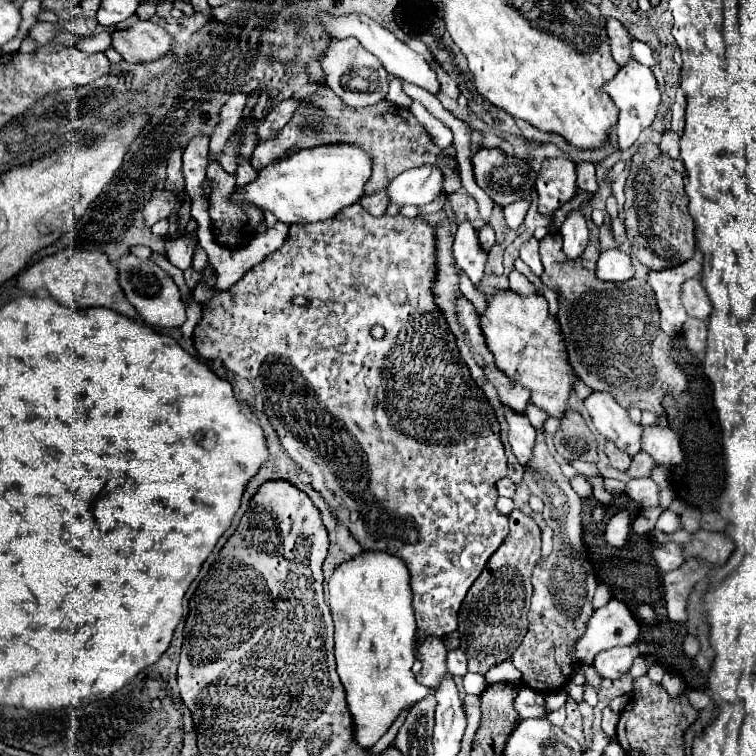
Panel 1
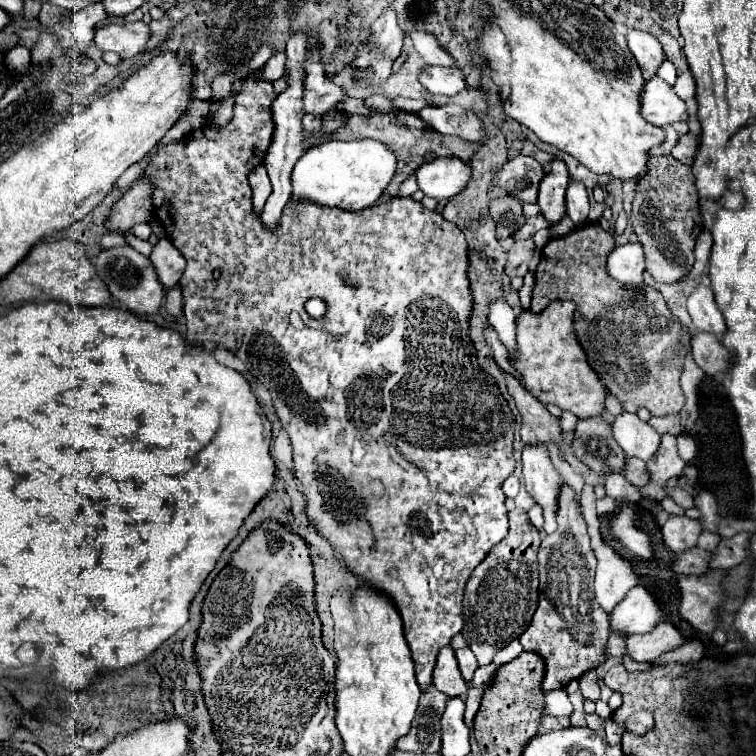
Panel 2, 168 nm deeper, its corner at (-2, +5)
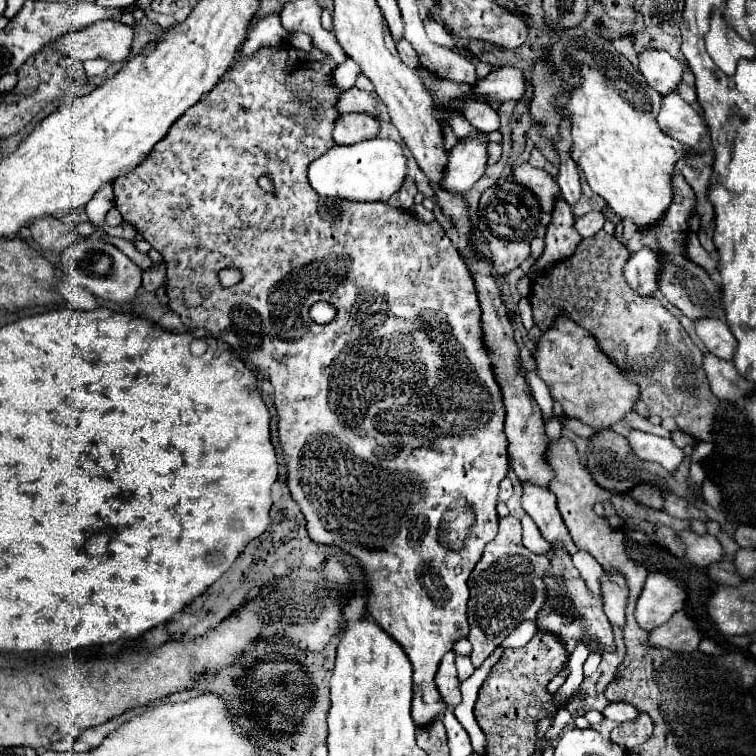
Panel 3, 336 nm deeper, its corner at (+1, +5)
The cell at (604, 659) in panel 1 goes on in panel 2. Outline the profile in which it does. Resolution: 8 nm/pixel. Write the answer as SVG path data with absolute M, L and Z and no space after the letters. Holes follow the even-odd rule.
M659 623L653 631L643 635L629 635L625 639L625 651L633 661L653 661L665 651L671 651L683 643L681 633L669 625Z

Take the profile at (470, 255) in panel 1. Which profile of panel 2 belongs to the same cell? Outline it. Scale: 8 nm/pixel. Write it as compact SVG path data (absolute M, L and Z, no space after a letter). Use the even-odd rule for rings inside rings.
M493 299L489 303L489 323L499 333L499 339L511 351L515 349L515 313L503 299Z

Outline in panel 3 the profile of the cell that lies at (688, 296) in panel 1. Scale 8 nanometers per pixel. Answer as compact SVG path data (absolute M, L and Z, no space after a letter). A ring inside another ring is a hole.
M700 319L700 321L696 321L696 333L712 355L726 359L726 361L734 359L736 339L730 333L726 323L722 323L718 319Z

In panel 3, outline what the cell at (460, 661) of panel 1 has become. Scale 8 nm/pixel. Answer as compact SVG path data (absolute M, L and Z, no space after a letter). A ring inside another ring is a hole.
M456 657L456 669L458 669L458 679L466 681L474 673L474 665L470 657Z

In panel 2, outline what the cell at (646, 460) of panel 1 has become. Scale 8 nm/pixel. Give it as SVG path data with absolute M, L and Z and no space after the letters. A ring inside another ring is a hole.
M666 433L661 437L661 443L657 453L647 461L647 469L651 475L651 481L659 487L665 487L665 481L671 477L679 477L685 469L685 461L677 455L675 437Z

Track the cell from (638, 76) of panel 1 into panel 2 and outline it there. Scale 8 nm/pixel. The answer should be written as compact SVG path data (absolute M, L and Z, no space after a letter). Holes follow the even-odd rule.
M653 75L645 81L643 93L639 99L639 113L653 125L671 125L675 121L685 121L687 107L685 103L675 95L673 87L667 85L663 79Z

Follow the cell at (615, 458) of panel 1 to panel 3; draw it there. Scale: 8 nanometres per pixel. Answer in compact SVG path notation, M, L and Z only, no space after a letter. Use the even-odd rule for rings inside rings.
M638 485L636 489L632 489L630 497L636 499L638 503L646 505L646 507L652 507L652 509L662 509L664 507L662 493L656 491L656 489L650 489L650 485Z

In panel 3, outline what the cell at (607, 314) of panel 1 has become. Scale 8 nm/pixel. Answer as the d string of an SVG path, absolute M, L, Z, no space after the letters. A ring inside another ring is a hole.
M600 231L594 237L582 239L570 259L556 263L534 281L530 295L534 323L540 331L546 331L558 315L566 315L576 325L588 329L600 349L640 387L638 415L686 419L676 421L684 433L700 441L710 441L720 401L710 391L704 375L704 355L686 335L680 321L658 299L638 295L624 281L624 261L628 261L626 247L614 235Z

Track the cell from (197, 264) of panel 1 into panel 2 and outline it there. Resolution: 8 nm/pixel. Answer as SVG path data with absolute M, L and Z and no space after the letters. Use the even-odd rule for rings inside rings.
M247 79L243 83L243 89L239 91L239 95L235 97L235 115L233 119L229 121L227 127L215 127L213 123L207 123L205 127L201 129L195 129L189 137L181 139L181 141L175 141L167 147L163 147L149 163L147 171L149 177L153 179L155 183L155 193L153 193L153 205L155 205L155 211L159 215L159 219L163 221L165 225L165 233L167 237L171 237L173 245L177 249L181 249L181 253L185 253L185 259L187 259L187 269L185 269L185 275L181 277L179 285L183 285L183 299L185 299L185 319L187 319L187 339L189 343L195 343L195 345L215 345L215 347L223 347L231 353L235 353L247 367L247 371L259 379L271 393L271 399L273 399L273 407L275 407L275 413L283 425L283 429L287 431L289 439L291 439L291 445L293 445L293 461L295 461L295 477L301 481L303 485L303 495L305 495L305 509L307 509L307 515L311 519L311 523L317 527L317 531L329 541L335 545L335 549L339 551L341 559L345 561L345 565L357 573L357 577L361 577L361 581L385 591L397 605L399 613L403 615L403 625L405 625L405 639L409 643L409 649L411 649L411 655L413 655L413 661L415 661L415 671L417 671L417 681L419 685L429 685L431 683L431 673L433 673L433 667L435 667L435 657L439 653L441 647L449 645L451 637L457 635L461 629L463 629L463 613L461 613L461 601L463 601L463 591L465 591L465 583L467 579L471 577L473 569L487 557L487 553L501 541L505 539L507 535L507 527L509 527L509 521L507 521L507 507L505 507L505 493L501 491L501 485L503 481L513 473L515 469L515 459L513 459L513 413L511 409L507 407L507 401L503 403L503 395L499 393L497 385L495 385L495 379L491 375L487 375L479 363L477 363L477 357L475 357L475 349L473 349L473 343L469 339L469 313L471 313L471 293L469 293L469 281L467 281L467 243L465 243L465 235L463 231L443 219L443 215L435 213L435 211L429 211L425 209L421 203L413 201L411 197L397 197L393 201L387 201L387 203L377 203L369 209L361 209L361 211L355 211L355 213L343 213L341 209L319 209L317 205L307 205L307 209L291 209L291 205L285 205L283 209L283 217L281 217L281 225L275 229L275 231L265 231L261 221L257 219L257 215L253 213L253 205L251 205L251 187L247 183L247 175L253 167L257 167L259 163L263 163L263 157L265 157L265 151L271 143L271 135L273 135L273 121L271 121L271 101L277 97L277 93L273 91L273 85L271 81L259 81L259 79ZM219 269L219 279L213 279L213 271ZM311 297L321 297L325 303L327 303L327 311L323 317L319 319L313 319L307 315L307 311L303 309L305 301L311 299ZM431 377L437 381L431 381Z

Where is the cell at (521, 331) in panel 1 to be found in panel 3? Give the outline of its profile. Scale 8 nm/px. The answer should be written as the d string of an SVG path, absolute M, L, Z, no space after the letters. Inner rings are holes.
M568 317L556 319L556 325L542 333L536 349L536 363L536 373L548 385L552 399L564 407L566 417L576 417L596 429L612 427L622 421L640 397L638 385L616 369L614 361L602 353L592 333L576 327L576 323L568 321Z

